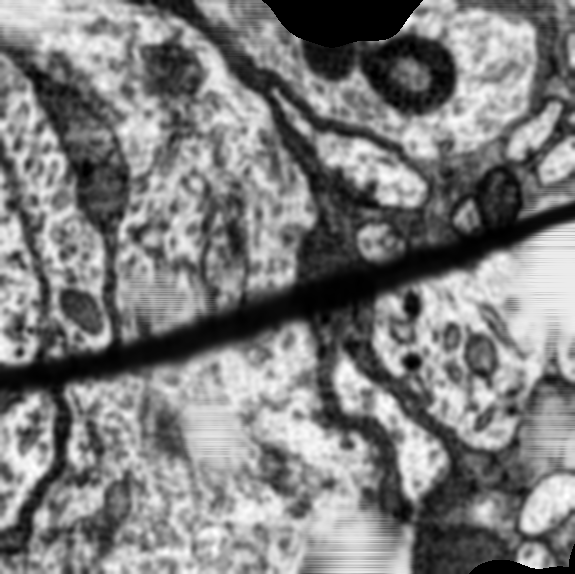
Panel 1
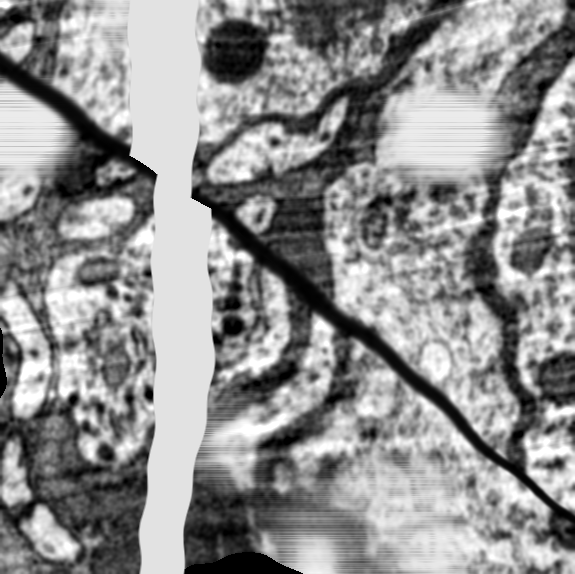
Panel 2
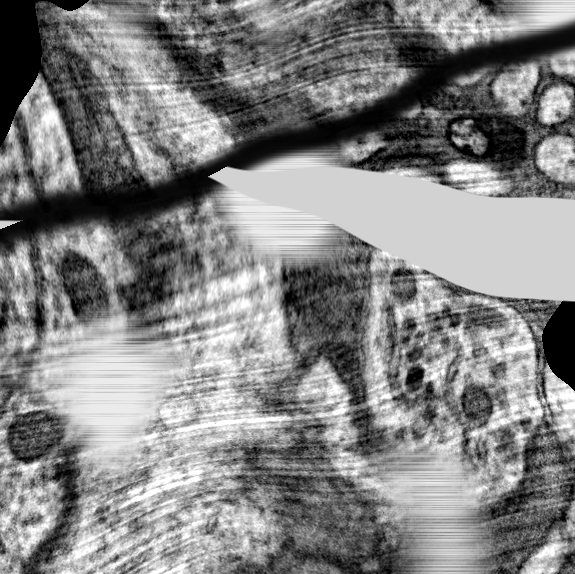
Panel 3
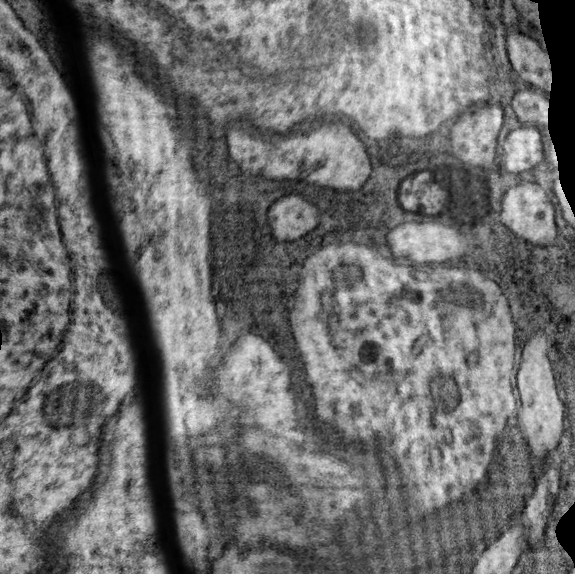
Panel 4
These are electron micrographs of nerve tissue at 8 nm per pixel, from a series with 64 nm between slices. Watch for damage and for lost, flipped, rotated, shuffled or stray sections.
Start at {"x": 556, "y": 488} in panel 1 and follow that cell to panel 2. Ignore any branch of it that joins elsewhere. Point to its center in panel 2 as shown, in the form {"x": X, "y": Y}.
{"x": 56, "y": 546}

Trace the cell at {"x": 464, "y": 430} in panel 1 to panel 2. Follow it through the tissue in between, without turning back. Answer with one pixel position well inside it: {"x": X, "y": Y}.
{"x": 146, "y": 284}

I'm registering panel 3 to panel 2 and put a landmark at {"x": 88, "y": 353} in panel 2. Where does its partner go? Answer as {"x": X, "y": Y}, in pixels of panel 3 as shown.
{"x": 505, "y": 383}

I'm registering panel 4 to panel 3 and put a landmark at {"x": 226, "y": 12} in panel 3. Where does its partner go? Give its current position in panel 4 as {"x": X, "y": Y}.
{"x": 196, "y": 9}

